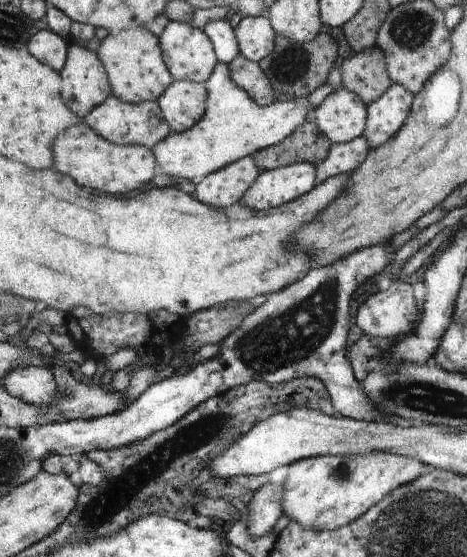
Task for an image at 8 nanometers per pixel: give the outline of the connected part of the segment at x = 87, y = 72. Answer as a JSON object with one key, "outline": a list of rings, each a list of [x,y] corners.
{"outline":[[[76,44],[68,45],[66,63],[59,74],[62,78],[62,99],[68,109],[71,109],[80,119],[86,117],[97,105],[112,95],[111,85],[103,63],[97,53],[88,48]]]}

